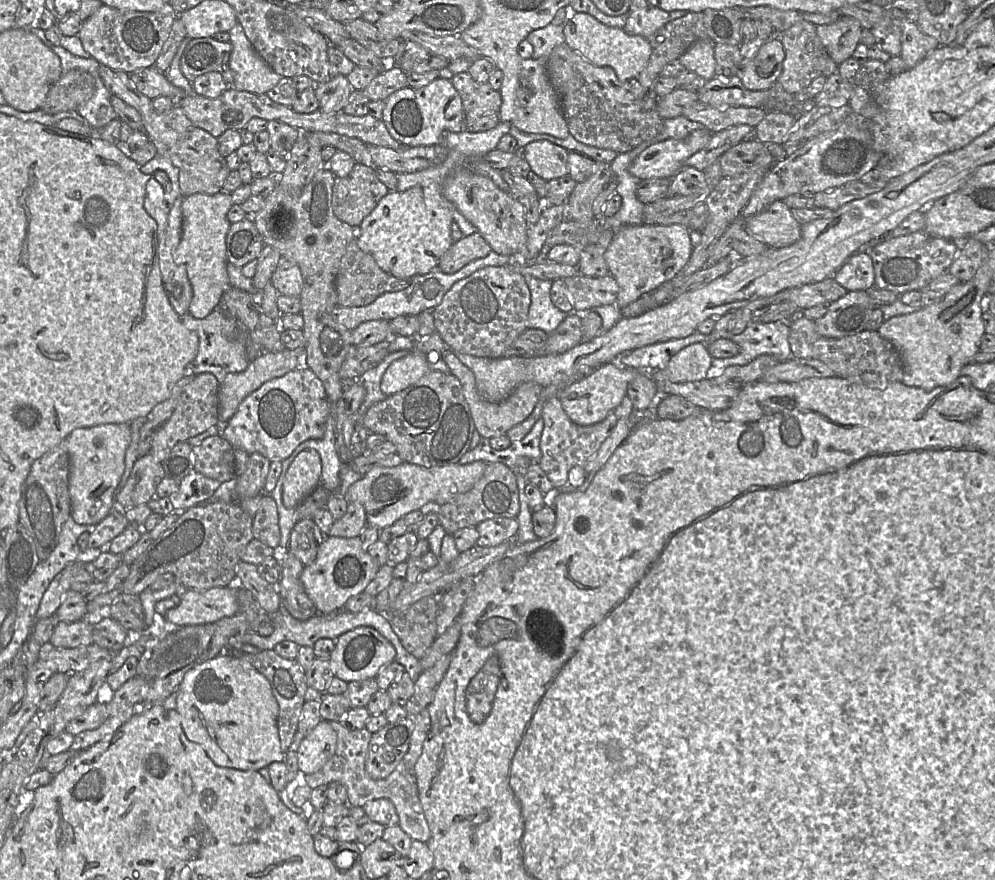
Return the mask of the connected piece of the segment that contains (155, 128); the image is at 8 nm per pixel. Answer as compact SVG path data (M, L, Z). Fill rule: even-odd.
M100 64L99 75L105 87L113 95L120 97L140 113L145 133L156 147L157 153L169 158L178 168L180 191L183 197L196 193L214 195L222 191L223 184L231 170L218 150L217 138L195 126L177 105L168 113L158 113L153 107L153 100L136 88L129 78L129 73Z

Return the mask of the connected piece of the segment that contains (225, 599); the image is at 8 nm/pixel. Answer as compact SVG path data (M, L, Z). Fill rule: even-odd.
M236 577L226 587L207 590L188 589L180 597L180 604L170 609L163 617L178 626L214 623L224 617L237 613L239 605L237 589L240 587Z

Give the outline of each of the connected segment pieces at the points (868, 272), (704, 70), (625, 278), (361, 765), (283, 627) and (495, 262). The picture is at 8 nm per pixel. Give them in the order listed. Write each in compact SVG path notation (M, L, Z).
M868 250L852 255L833 275L834 279L849 291L867 291L875 287L875 271Z
M709 39L696 41L678 59L687 70L696 73L702 82L715 77L714 44Z
M680 224L625 225L617 230L604 254L609 273L618 284L616 305L621 309L637 300L642 294L652 291L673 279L688 262L693 251L693 239L694 233Z
M428 706L421 710L414 719L414 729L407 753L395 770L384 779L372 779L365 770L365 761L369 741L372 733L365 727L350 729L342 721L329 721L337 734L337 743L334 754L317 772L301 776L302 781L310 788L315 789L332 782L343 784L347 790L347 804L350 807L363 807L367 802L375 799L388 799L394 805L399 817L398 825L413 840L428 843L431 832L419 798L416 781L416 764L422 754L423 744L430 728L430 714Z
M281 599L279 611L270 615L272 616L272 624L274 626L274 631L271 635L261 636L256 632L247 632L244 635L235 635L234 638L239 642L251 644L260 650L272 650L278 643L282 641L292 641L299 646L312 647L318 639L337 639L341 634L357 627L369 626L375 628L394 646L396 650L395 661L404 666L405 672L409 673L414 682L423 672L423 669L420 665L420 660L405 649L399 637L392 629L389 616L386 613L381 613L375 610L374 608L366 608L357 613L338 610L337 612L328 614L316 614L306 621L300 621L291 616L283 604L283 599Z
M491 250L484 258L474 260L460 269L454 274L446 274L439 269L433 269L427 274L417 275L411 278L411 284L404 290L398 292L387 292L379 296L374 302L361 307L343 307L337 305L333 309L334 319L349 330L354 330L360 324L372 320L387 320L390 321L400 316L419 315L425 310L433 310L443 300L445 294L451 287L474 272L488 266L505 266L513 261L513 256L501 255Z

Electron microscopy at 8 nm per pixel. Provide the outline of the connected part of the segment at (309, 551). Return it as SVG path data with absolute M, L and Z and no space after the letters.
M301 519L290 532L288 550L305 566L309 565L316 559L325 537L312 519Z

